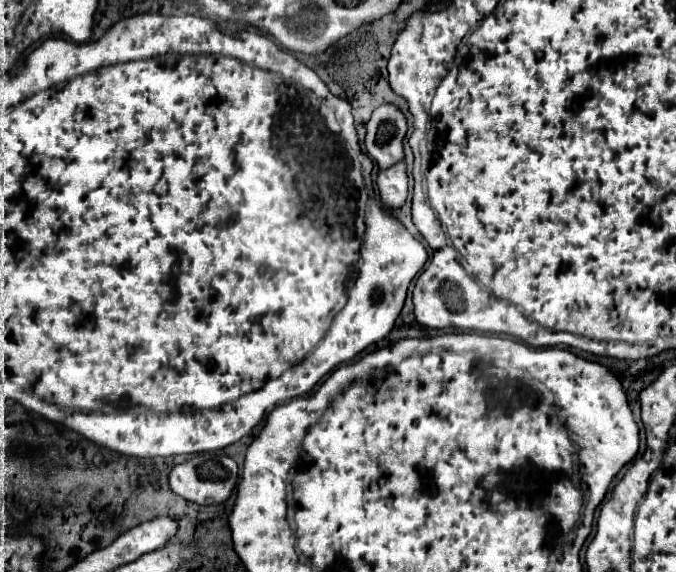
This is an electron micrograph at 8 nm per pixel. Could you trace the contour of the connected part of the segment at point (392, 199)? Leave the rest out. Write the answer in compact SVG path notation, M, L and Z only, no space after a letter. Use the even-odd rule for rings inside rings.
M394 165L392 169L378 173L378 191L380 201L388 209L400 209L406 203L408 197L408 177L406 177L406 165Z

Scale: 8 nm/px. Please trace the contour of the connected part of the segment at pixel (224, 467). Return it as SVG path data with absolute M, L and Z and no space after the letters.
M202 453L186 463L176 465L170 471L170 487L180 497L194 501L198 505L220 505L230 499L234 487L238 485L238 463L226 455Z

